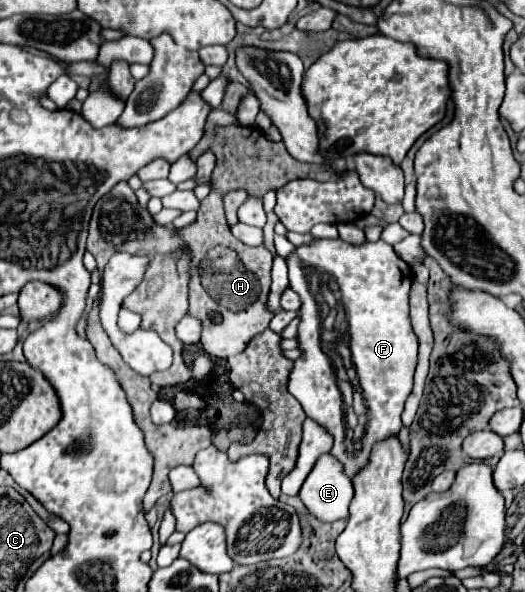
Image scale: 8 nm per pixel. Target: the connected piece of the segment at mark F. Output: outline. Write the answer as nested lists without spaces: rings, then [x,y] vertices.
[[[317,239],[315,243],[307,245],[307,247],[297,247],[295,253],[287,259],[289,265],[289,285],[291,289],[301,297],[301,309],[299,309],[299,349],[301,349],[301,357],[293,361],[293,369],[289,373],[289,393],[301,403],[303,411],[307,413],[307,417],[311,417],[313,421],[317,421],[319,425],[323,425],[335,439],[335,445],[331,449],[331,453],[345,465],[345,473],[349,477],[353,477],[369,459],[371,453],[371,445],[379,439],[389,437],[391,433],[399,433],[401,429],[401,413],[403,413],[403,405],[405,399],[409,397],[411,389],[413,389],[413,373],[417,367],[417,353],[419,353],[419,339],[413,333],[411,327],[411,317],[409,317],[409,289],[413,283],[413,275],[411,275],[411,267],[395,255],[393,247],[387,245],[385,241],[377,241],[377,243],[365,243],[361,247],[349,245],[341,239]]]

